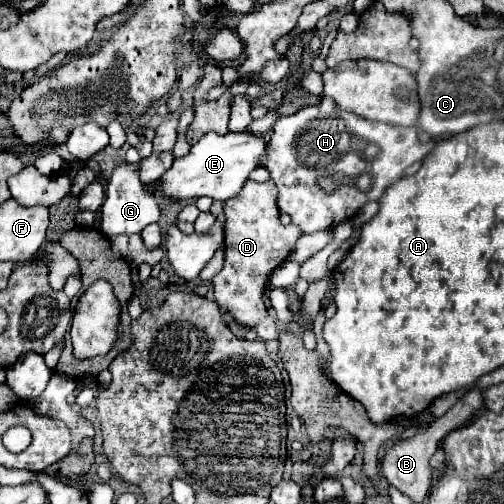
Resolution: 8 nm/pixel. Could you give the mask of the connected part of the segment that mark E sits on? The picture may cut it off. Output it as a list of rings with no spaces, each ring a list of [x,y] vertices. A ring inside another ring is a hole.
[[[208,132],[198,140],[198,144],[190,148],[186,156],[176,158],[172,168],[168,168],[168,172],[164,172],[154,184],[144,186],[144,190],[154,192],[154,188],[160,188],[160,192],[168,200],[176,200],[176,202],[192,200],[200,196],[210,196],[214,200],[226,202],[228,198],[238,196],[240,188],[248,180],[248,174],[258,166],[258,158],[264,154],[264,150],[266,150],[266,142],[262,136],[232,134],[232,132],[220,136],[216,132]]]

